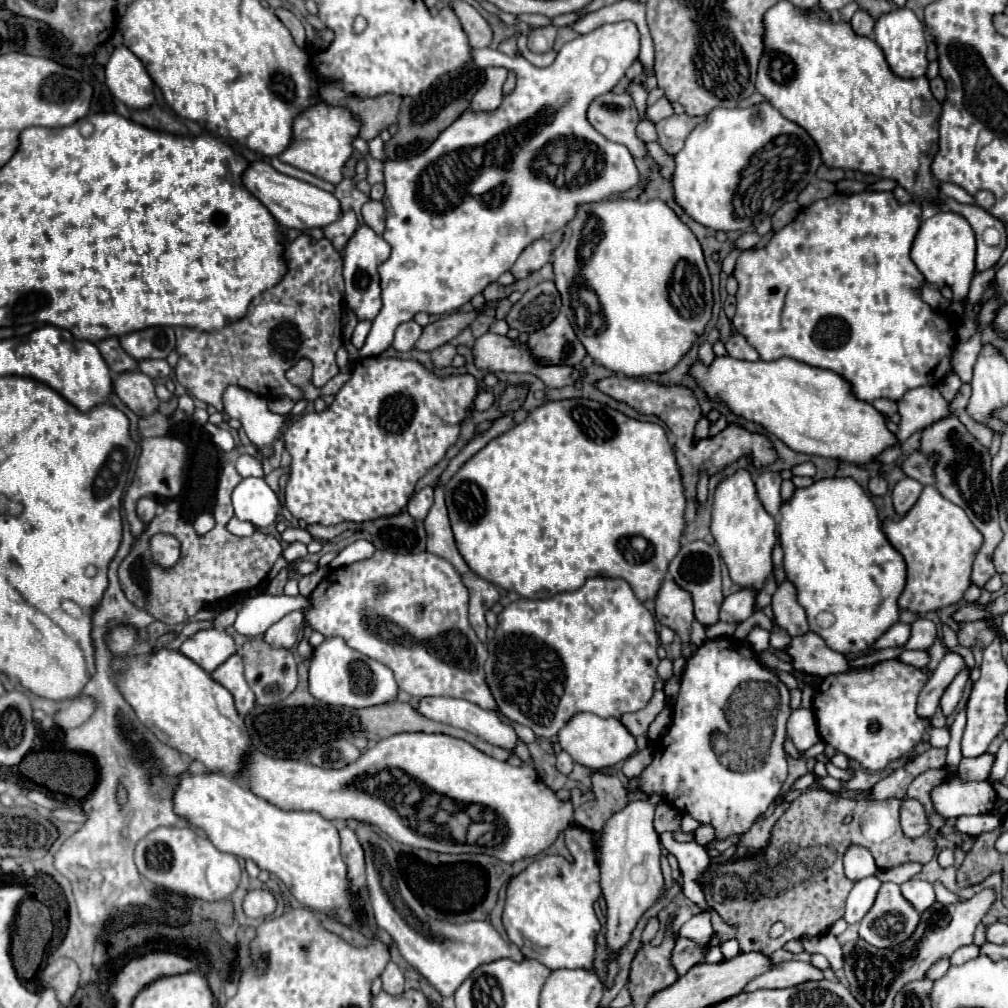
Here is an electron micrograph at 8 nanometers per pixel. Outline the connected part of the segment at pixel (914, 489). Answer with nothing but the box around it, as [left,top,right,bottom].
[892,477,922,517]

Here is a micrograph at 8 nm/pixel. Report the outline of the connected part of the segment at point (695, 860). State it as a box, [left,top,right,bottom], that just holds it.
[660,833,710,911]

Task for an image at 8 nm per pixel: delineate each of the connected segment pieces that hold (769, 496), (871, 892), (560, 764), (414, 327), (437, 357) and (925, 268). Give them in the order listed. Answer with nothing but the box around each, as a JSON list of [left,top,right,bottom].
[[756,471,782,519],[844,877,882,925],[556,751,574,775],[392,321,422,351],[430,343,456,367],[910,213,976,301]]

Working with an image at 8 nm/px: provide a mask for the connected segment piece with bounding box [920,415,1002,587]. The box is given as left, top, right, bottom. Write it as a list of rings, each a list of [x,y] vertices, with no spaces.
[[[948,415],[948,417],[944,417],[944,419],[940,419],[934,425],[924,429],[920,451],[926,455],[932,455],[932,453],[940,455],[940,459],[936,463],[936,489],[942,493],[942,497],[952,501],[960,509],[964,509],[964,513],[968,515],[972,525],[984,535],[984,543],[982,543],[980,551],[976,553],[974,569],[972,569],[972,583],[976,583],[978,587],[984,587],[986,581],[996,573],[994,565],[992,565],[992,553],[994,553],[996,545],[1002,541],[996,497],[992,493],[992,483],[990,483],[988,449],[982,447],[966,431],[966,427],[958,421],[958,417]]]

